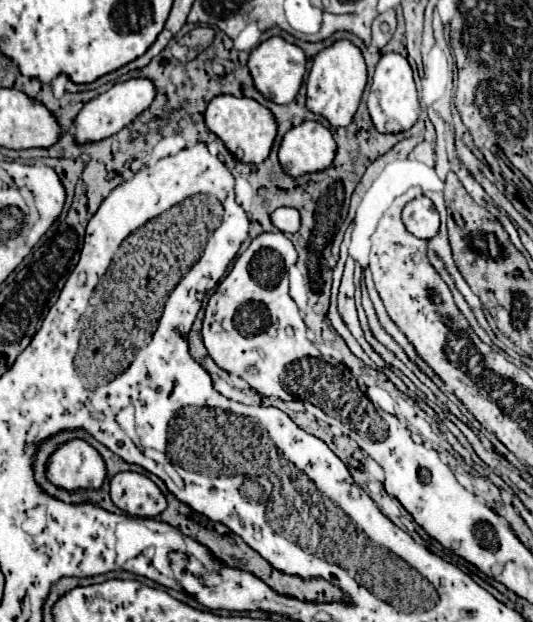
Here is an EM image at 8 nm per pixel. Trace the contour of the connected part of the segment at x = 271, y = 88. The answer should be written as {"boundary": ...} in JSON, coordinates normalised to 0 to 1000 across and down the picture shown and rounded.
{"boundary":[[[510,58],[469,84],[465,109],[469,109],[469,119],[477,125],[477,138],[503,161],[514,161],[518,167],[540,167],[555,158],[555,151],[567,138],[567,129],[574,119],[574,90],[570,90],[570,80],[563,74],[537,68],[529,58]]]}

